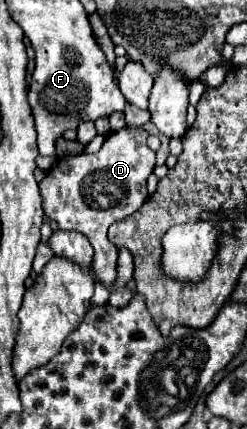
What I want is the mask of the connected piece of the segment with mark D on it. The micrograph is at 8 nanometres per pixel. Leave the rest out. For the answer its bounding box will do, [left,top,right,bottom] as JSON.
[39,126,155,288]

